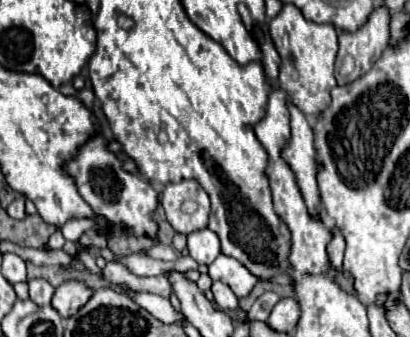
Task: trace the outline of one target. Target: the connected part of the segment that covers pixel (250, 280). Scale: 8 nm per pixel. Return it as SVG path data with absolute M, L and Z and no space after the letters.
M218 255L208 265L208 275L212 281L226 283L236 293L236 297L246 297L256 285L256 277L246 267L238 265L238 261L226 255Z

